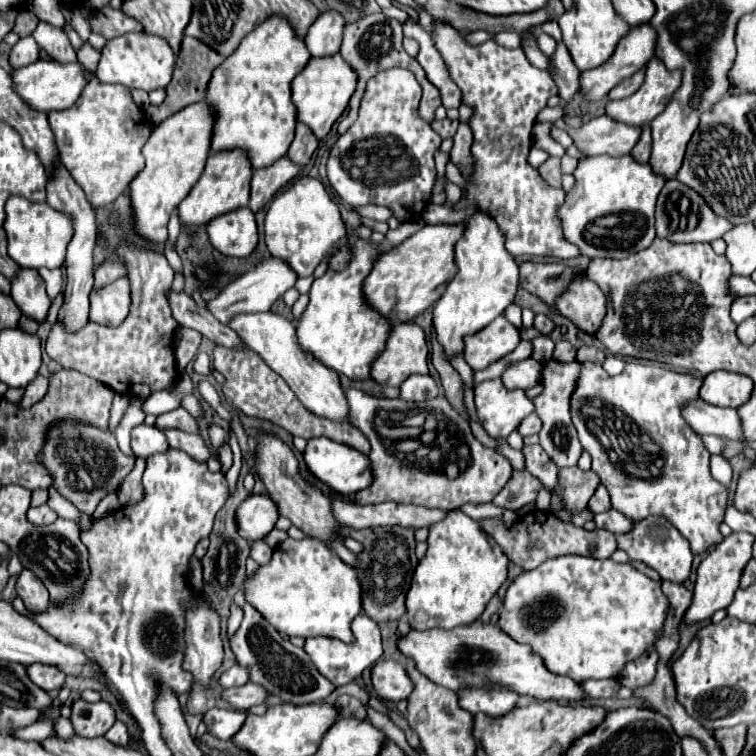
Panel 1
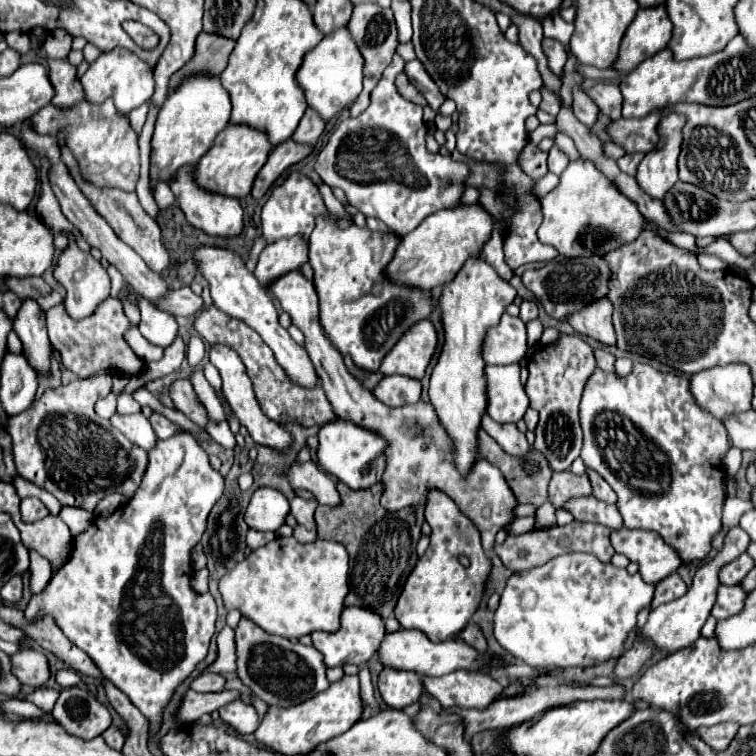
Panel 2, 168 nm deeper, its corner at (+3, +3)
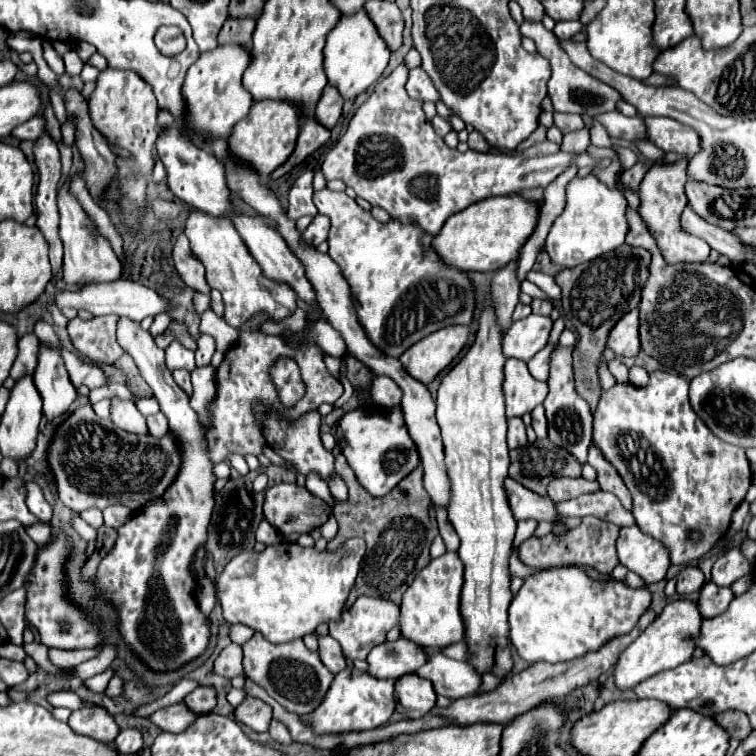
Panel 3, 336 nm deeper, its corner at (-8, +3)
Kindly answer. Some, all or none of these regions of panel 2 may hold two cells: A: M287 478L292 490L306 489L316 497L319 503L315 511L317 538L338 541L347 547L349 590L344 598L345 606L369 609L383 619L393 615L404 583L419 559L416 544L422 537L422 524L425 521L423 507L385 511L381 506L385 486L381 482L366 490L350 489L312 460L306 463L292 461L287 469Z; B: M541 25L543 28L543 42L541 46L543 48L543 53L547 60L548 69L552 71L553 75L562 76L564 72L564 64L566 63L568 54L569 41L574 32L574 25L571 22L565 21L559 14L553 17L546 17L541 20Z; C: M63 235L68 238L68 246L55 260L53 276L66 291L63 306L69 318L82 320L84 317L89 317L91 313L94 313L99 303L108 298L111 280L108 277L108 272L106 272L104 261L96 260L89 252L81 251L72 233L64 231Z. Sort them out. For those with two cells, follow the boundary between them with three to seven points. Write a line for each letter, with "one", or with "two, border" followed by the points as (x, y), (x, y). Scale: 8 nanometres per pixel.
A: two, border (336, 480), (335, 486), (339, 495), (338, 504), (333, 506), (319, 505)
B: two, border (545, 36), (556, 38), (567, 49)
C: one

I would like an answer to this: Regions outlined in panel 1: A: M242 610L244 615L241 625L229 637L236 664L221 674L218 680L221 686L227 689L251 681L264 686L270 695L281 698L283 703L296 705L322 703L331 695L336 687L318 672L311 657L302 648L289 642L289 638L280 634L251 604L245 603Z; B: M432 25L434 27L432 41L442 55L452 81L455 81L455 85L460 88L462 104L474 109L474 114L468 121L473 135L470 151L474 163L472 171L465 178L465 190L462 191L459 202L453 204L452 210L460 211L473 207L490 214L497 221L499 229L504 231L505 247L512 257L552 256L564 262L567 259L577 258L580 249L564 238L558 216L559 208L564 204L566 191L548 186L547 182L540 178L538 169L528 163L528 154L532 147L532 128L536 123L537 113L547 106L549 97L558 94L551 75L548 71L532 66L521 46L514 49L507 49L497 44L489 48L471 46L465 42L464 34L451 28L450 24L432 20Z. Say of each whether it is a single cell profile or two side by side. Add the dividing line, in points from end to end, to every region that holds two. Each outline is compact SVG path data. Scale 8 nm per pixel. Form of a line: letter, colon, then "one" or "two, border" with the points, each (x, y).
A: two, border (236, 663), (242, 665), (247, 670), (250, 680)
B: one

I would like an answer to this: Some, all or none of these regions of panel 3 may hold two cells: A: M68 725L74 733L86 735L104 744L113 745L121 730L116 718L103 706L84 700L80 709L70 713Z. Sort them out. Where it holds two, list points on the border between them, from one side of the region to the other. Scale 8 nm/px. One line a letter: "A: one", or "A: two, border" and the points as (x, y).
A: one

